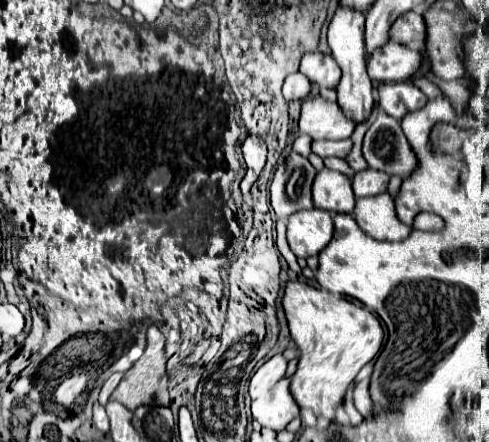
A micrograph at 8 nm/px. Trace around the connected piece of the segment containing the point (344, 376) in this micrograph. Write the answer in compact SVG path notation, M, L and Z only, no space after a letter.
M287 281L281 303L291 339L301 351L297 371L291 377L291 395L297 399L301 409L311 409L317 417L333 421L335 405L343 401L349 383L383 345L385 333L381 321L373 311L357 303L357 299L333 295L323 287L317 289L303 281Z

